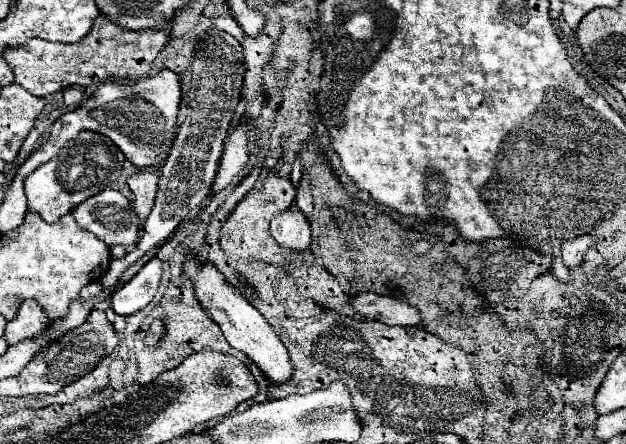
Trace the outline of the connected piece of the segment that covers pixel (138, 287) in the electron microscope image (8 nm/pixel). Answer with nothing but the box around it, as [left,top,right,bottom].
[112,257,160,315]

